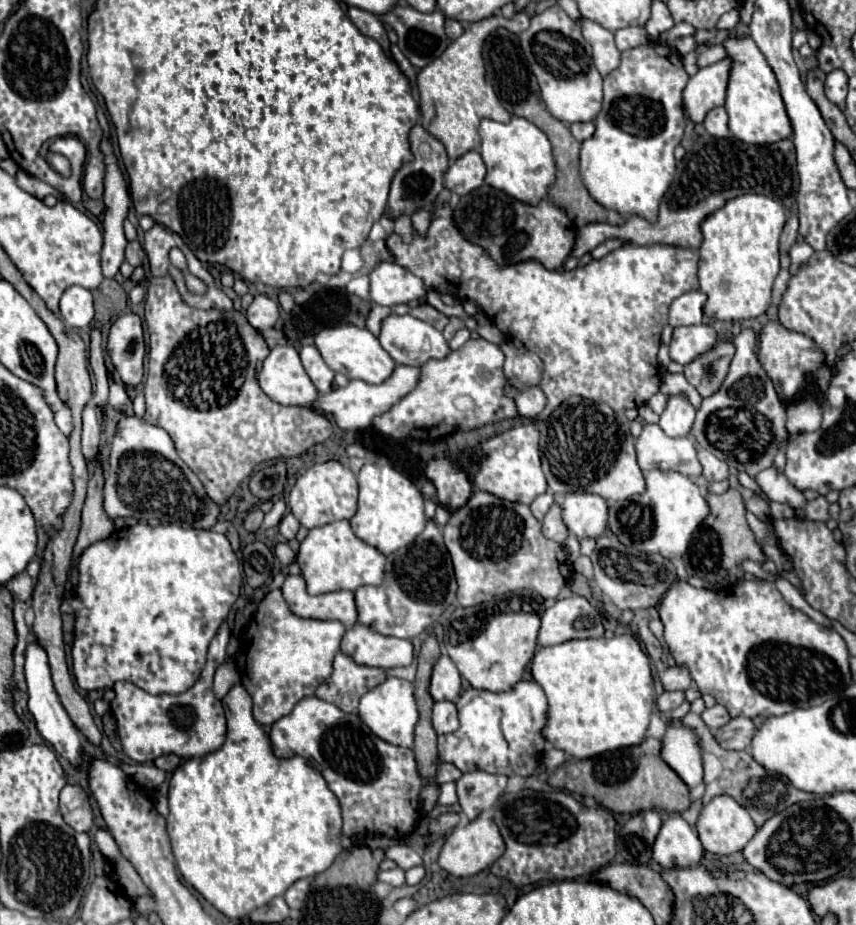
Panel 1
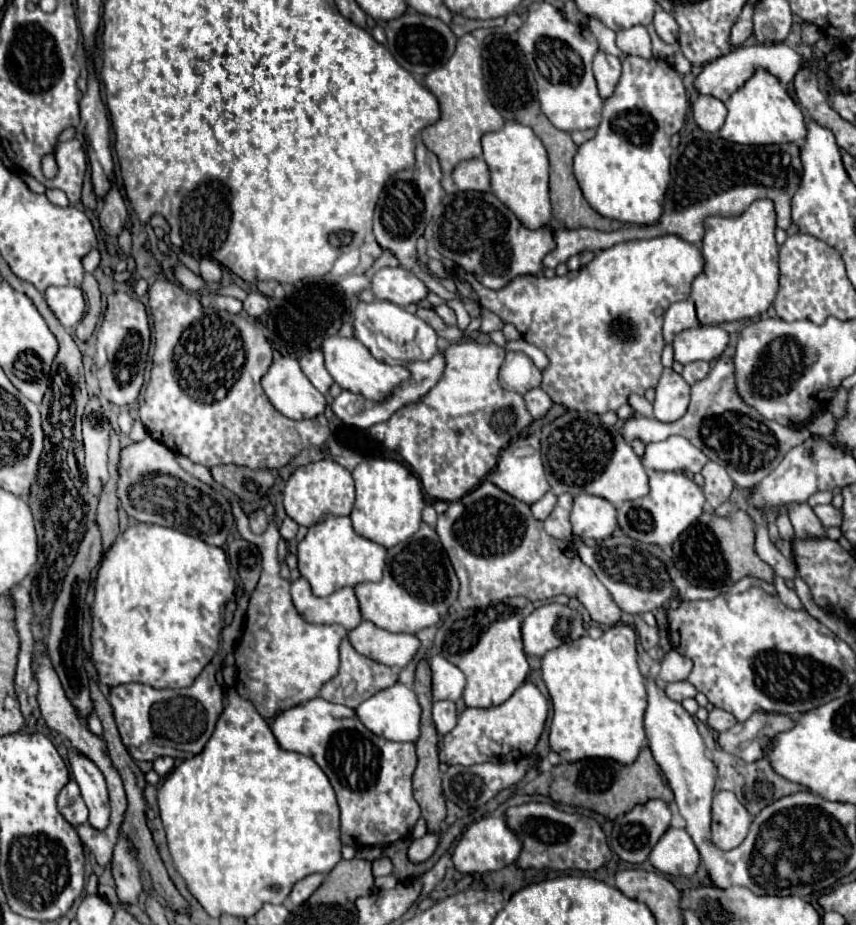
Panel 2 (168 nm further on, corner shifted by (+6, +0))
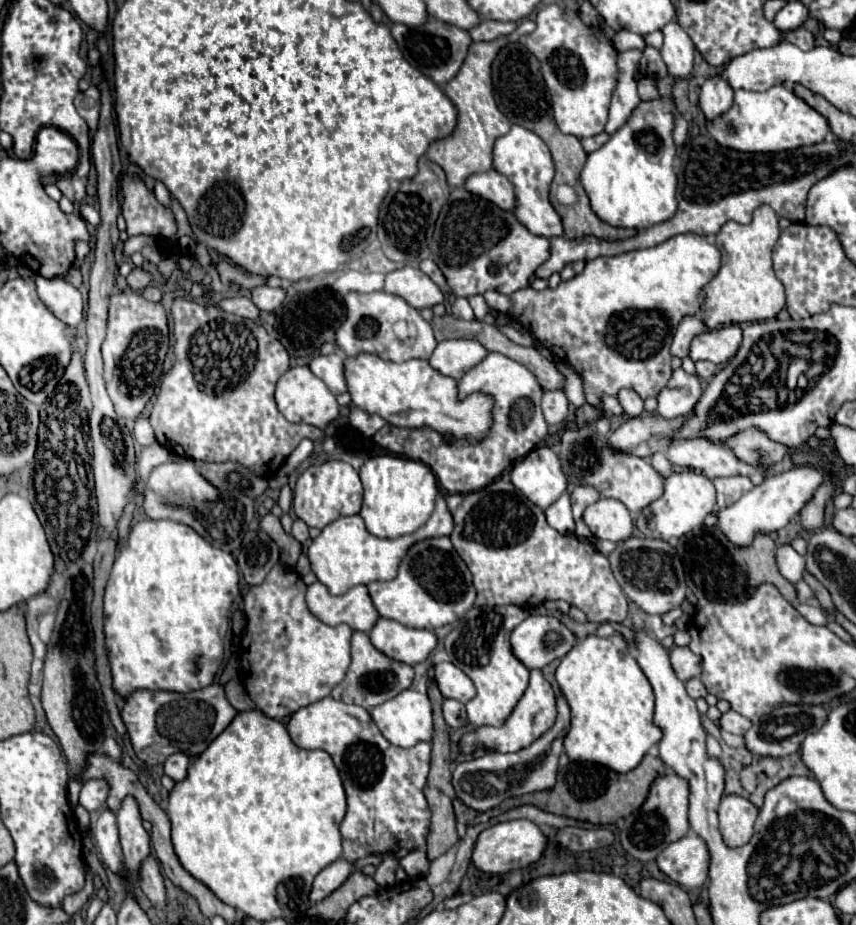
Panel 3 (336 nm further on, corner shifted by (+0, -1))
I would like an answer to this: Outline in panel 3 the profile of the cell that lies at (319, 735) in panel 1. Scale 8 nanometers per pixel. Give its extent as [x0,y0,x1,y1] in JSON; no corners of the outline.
[287,697,431,861]

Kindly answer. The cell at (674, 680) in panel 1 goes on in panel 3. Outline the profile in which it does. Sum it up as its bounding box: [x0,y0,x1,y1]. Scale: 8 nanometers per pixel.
[669,647,701,681]

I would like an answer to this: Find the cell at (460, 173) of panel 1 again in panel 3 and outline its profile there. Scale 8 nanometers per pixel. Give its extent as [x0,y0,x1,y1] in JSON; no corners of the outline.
[463,169,515,211]

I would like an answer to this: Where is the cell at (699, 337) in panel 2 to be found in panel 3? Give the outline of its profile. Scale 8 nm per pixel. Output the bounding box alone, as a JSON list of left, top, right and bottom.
[689,325,741,363]

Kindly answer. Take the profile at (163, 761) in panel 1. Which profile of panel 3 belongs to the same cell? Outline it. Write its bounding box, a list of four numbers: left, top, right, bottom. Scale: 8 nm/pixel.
[165,753,187,781]

